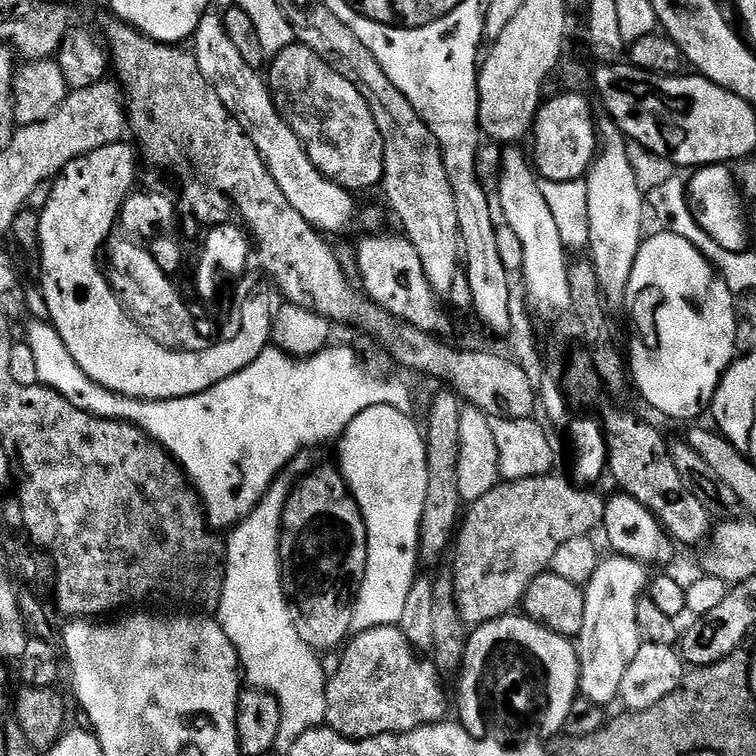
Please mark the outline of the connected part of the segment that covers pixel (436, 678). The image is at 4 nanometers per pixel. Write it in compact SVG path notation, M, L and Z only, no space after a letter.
M398 626L371 628L349 639L339 653L340 665L326 680L324 724L347 740L369 740L375 736L395 736L427 724L438 724L448 712L445 681L431 659L421 658Z

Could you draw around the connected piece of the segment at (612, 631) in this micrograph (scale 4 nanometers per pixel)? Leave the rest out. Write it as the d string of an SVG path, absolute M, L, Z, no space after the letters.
M609 555L601 559L598 568L590 582L584 586L586 598L585 622L582 630L575 637L576 654L579 658L579 693L590 701L601 706L608 706L619 697L623 675L629 669L630 662L634 662L634 654L638 654L640 645L640 631L638 630L638 602L645 595L650 584L649 565L643 560L632 560L628 556Z

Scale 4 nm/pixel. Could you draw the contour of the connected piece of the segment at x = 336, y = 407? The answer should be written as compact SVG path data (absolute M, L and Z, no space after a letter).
M29 323L28 336L26 342L30 346L30 350L34 353L34 363L38 365L38 378L40 383L45 388L52 388L58 394L62 394L68 399L71 404L78 406L78 410L86 410L90 414L94 414L98 418L106 418L107 420L124 420L128 424L137 424L151 440L157 440L168 455L175 458L176 463L184 469L185 476L188 477L196 493L200 496L200 502L204 505L204 515L208 517L208 527L213 530L231 530L246 519L254 510L254 506L258 506L258 502L262 502L262 498L266 494L266 490L270 490L270 486L276 480L276 475L280 473L284 467L296 457L296 455L305 450L316 450L319 444L324 444L327 440L333 442L339 441L343 437L344 431L350 426L350 422L354 422L354 418L358 418L358 414L362 414L362 410L366 410L375 404L390 404L395 405L396 400L400 400L404 396L404 392L396 384L383 384L380 380L375 380L366 369L360 365L360 360L356 357L356 352L352 348L335 348L329 346L321 352L315 352L313 356L297 358L288 355L281 348L269 346L262 350L258 358L250 364L248 368L242 369L238 374L234 374L230 378L226 378L222 382L218 382L214 386L210 386L210 390L199 392L196 396L187 396L186 398L178 398L177 400L131 400L128 396L119 396L117 392L107 392L102 386L98 386L88 375L82 370L82 366L78 366L78 362L74 362L74 358L70 358L70 350L66 350L66 342L62 342L62 338L58 334L58 330L53 328L51 323Z

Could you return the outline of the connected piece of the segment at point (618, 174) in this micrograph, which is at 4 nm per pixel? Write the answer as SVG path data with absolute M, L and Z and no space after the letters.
M604 114L601 117L596 120L598 151L586 173L589 188L587 247L592 250L590 259L598 274L598 286L604 292L605 301L609 305L620 306L623 305L626 286L630 282L630 270L634 270L634 258L638 258L638 250L645 235L646 196L642 188L640 192L640 184L636 181L636 168L628 157L628 137L612 121L611 116Z

